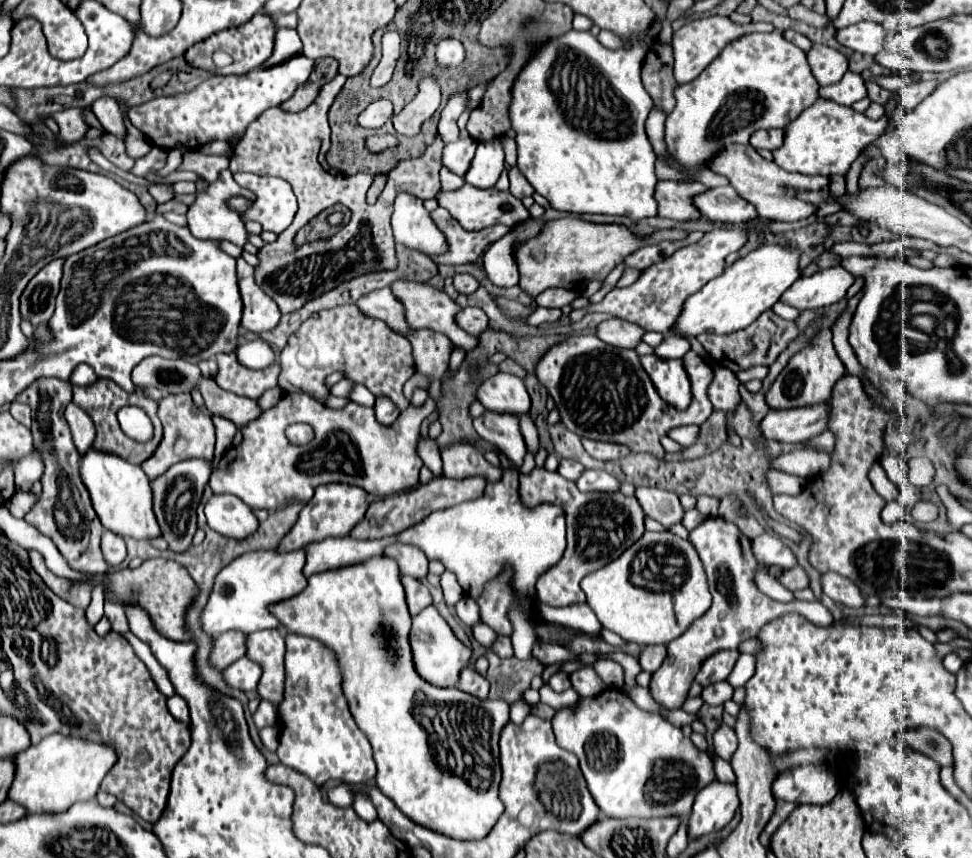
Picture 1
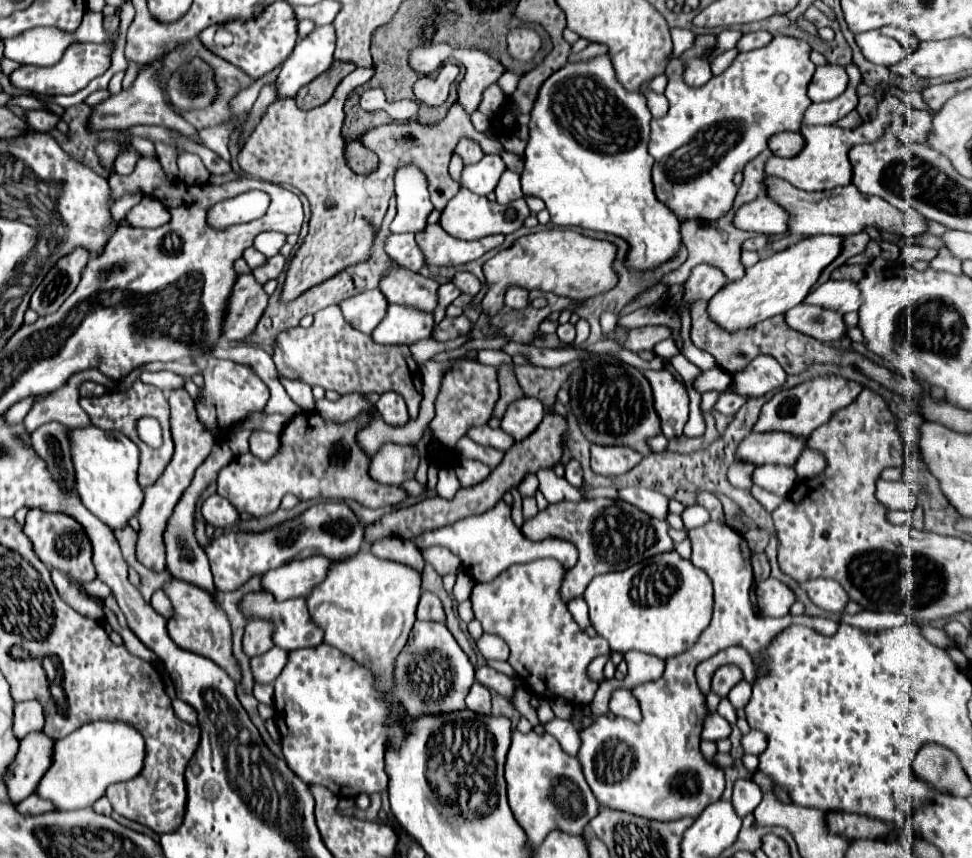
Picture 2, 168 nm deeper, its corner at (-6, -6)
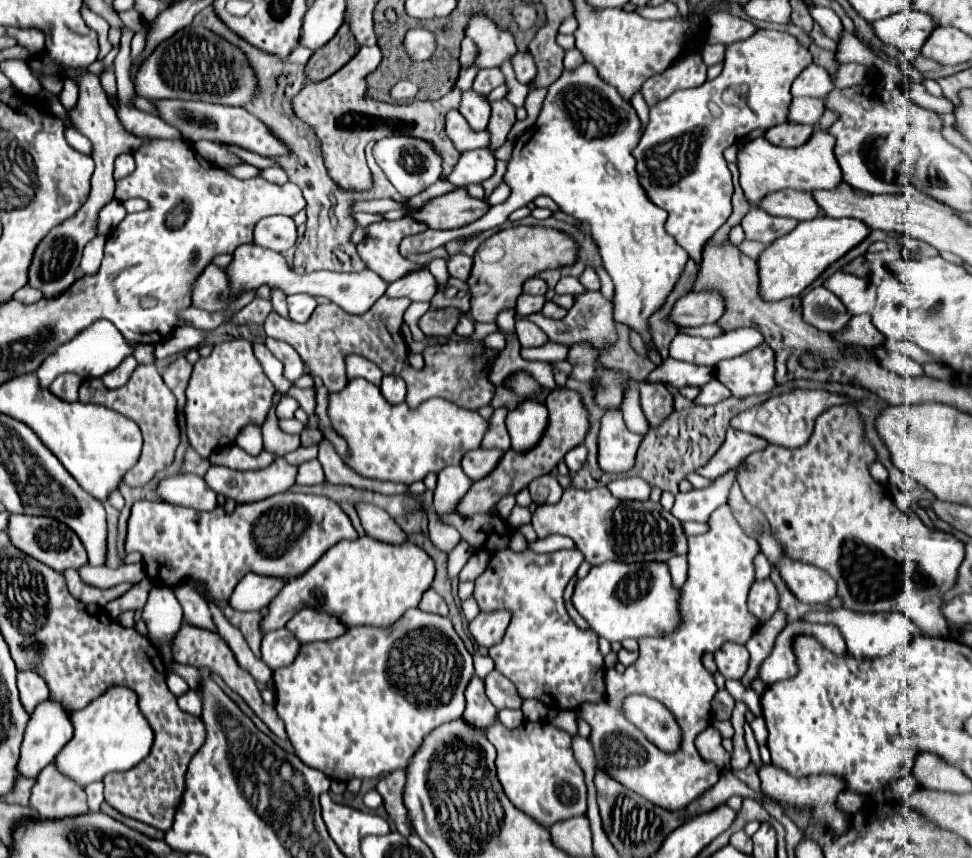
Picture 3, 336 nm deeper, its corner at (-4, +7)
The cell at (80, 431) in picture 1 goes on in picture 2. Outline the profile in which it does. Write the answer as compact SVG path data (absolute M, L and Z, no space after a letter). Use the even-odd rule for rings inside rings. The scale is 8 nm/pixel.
M89 369L89 371L83 371L81 375L71 377L69 383L63 385L61 389L57 389L55 393L51 393L51 397L33 405L33 409L23 419L23 425L25 425L27 433L33 433L39 425L43 425L47 421L59 421L59 423L67 425L69 429L85 429L87 425L91 425L87 413L85 411L81 413L79 391L77 391L79 383L87 381L87 379L109 387L111 392L117 392L117 385L120 384L120 381L105 377L97 369Z

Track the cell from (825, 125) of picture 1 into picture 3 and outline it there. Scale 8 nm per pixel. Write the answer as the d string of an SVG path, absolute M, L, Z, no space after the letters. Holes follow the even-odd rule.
M817 128L813 138L799 148L781 148L769 144L763 136L755 138L745 144L745 148L737 154L737 168L739 168L739 184L745 192L745 198L751 206L759 206L761 198L765 198L767 192L777 192L785 188L795 190L831 190L841 182L841 168L837 164L837 158L833 154L835 140L825 130Z

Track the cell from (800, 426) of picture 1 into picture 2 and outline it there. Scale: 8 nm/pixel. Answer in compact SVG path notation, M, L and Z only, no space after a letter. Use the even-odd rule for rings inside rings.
M751 433L737 449L737 459L755 465L795 465L805 449L807 437L791 437L789 433Z

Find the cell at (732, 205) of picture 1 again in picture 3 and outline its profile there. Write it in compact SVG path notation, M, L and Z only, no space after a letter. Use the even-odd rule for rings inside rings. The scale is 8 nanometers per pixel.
M781 190L767 194L761 200L759 208L763 208L773 216L787 216L795 220L813 220L821 212L811 192L799 192L799 190Z

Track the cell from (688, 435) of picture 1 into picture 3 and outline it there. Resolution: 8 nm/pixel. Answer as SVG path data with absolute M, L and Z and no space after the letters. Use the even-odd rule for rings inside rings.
M639 384L641 408L651 428L657 428L673 412L673 396L663 384Z

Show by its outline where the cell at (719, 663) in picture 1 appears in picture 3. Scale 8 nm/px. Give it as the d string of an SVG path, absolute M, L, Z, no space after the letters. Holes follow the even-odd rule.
M723 644L719 650L715 652L715 662L719 672L725 678L733 678L733 680L741 680L743 674L747 672L747 662L749 662L749 654L747 648L743 644Z

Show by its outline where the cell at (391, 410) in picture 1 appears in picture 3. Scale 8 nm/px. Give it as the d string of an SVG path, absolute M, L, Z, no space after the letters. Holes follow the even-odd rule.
M383 376L381 392L389 404L401 404L407 394L405 380L401 380L399 376Z

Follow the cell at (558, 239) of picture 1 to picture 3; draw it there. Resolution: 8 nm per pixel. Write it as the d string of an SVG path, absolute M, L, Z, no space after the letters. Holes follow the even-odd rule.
M513 226L513 228L505 228L493 234L481 244L478 254L475 254L475 262L467 278L467 286L471 292L473 320L495 322L501 310L515 306L515 298L521 294L521 286L529 276L535 276L549 268L573 264L575 256L577 256L577 244L573 242L573 238L569 238L563 232L551 230L551 228ZM481 259L485 262L493 262L493 264L485 264L481 262ZM498 260L499 262L495 262Z

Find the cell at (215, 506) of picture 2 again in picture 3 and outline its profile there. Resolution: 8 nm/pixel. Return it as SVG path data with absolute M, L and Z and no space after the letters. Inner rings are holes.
M177 474L163 478L157 486L157 494L163 502L193 510L209 512L217 506L217 494L205 484L203 478L195 474Z

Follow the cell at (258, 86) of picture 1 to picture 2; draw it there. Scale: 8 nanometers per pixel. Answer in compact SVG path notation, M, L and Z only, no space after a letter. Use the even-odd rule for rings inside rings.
M333 25L315 27L303 41L295 45L287 57L277 81L277 99L293 99L297 91L325 73L333 63L335 31Z

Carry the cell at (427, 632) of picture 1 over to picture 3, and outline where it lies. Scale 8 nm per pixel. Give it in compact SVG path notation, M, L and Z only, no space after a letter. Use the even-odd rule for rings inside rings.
M419 608L407 610L401 620L397 620L397 624L389 626L389 628L373 628L373 626L355 626L349 628L349 632L337 640L331 642L313 642L313 644L303 644L299 650L299 656L295 658L295 662L287 668L279 668L273 672L275 674L275 686L277 686L277 714L279 718L285 722L287 728L287 736L295 748L295 754L311 768L321 770L327 778L331 780L341 780L341 782L349 782L351 778L379 778L383 774L389 774L393 770L405 768L413 756L413 752L417 752L417 748L421 748L423 738L437 726L449 722L449 720L459 720L463 716L465 710L465 688L473 676L473 660L471 654L467 652L463 640L457 636L457 632L453 630L453 624L449 618L445 616L437 616L437 614L427 614L421 612Z

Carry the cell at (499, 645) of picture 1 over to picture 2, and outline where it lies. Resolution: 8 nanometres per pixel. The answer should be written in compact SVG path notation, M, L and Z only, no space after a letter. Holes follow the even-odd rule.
M483 633L483 637L477 641L477 647L481 651L481 655L489 661L489 659L497 659L497 661L507 661L509 657L509 649L507 649L507 643L497 637L497 635L489 635L489 633Z

